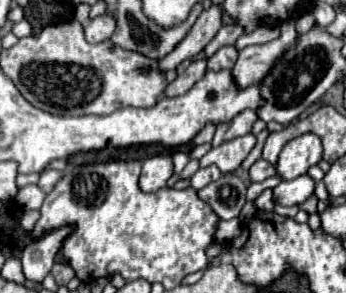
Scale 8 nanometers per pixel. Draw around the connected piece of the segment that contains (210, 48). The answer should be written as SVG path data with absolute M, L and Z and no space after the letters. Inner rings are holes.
M222 26L220 30L218 30L218 34L210 40L210 44L204 48L204 52L206 52L206 56L212 56L218 48L222 48L222 46L226 46L226 44L230 44L230 46L234 46L236 44L236 40L244 34L246 30L242 28L242 26Z

